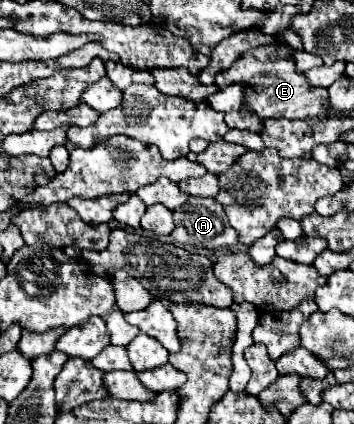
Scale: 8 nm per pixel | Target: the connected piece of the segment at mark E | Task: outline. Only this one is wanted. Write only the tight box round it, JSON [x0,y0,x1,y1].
[216,44,330,120]

